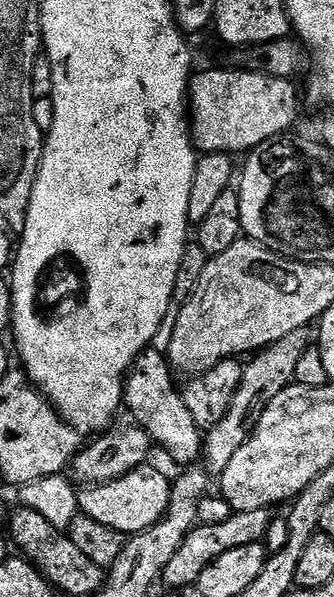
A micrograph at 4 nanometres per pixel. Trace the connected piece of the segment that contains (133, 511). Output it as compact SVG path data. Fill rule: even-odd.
M145 463L122 479L114 479L105 485L81 488L78 493L79 512L90 519L98 519L98 523L106 523L106 527L114 527L114 531L125 535L141 533L154 527L168 509L172 481L166 474L159 473L150 466L151 464Z

